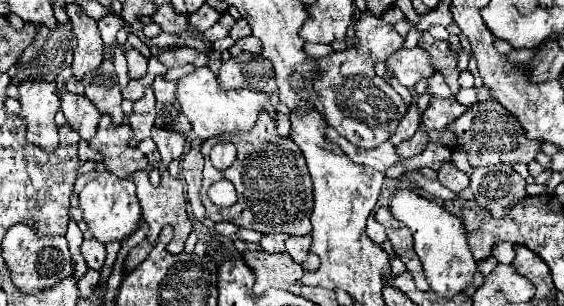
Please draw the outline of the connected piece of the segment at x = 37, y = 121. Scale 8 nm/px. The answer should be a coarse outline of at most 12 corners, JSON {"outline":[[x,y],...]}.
{"outline":[[20,83],[20,103],[30,143],[58,147],[54,83]]}

